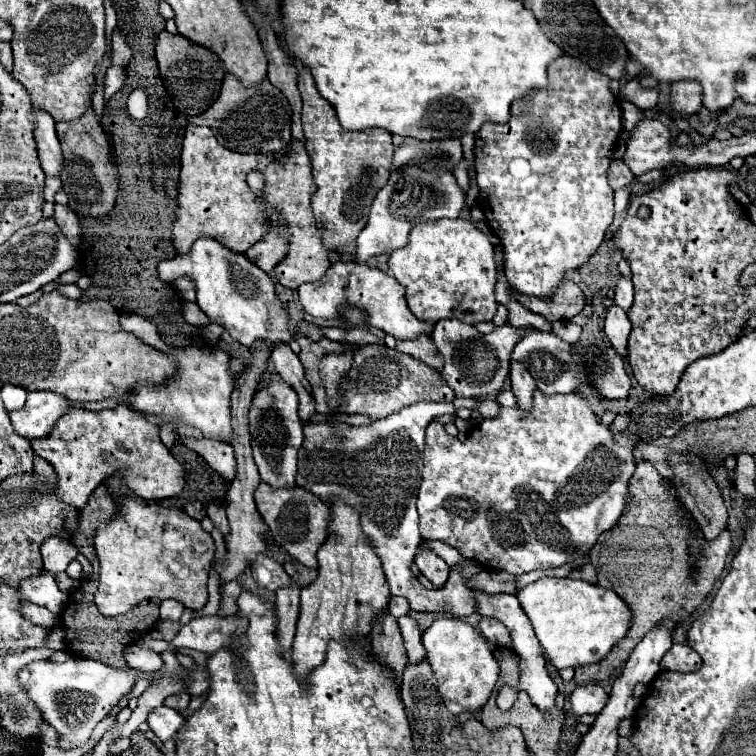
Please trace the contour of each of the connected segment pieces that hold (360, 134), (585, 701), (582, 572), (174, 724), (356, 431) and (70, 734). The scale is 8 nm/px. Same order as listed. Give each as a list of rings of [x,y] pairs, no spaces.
[[[298,65],[298,89],[304,101],[302,123],[308,139],[306,151],[310,155],[314,181],[318,185],[312,199],[314,215],[324,229],[324,245],[328,245],[330,251],[336,249],[350,255],[360,229],[366,225],[374,197],[390,179],[390,163],[394,153],[392,135],[380,127],[370,127],[364,131],[342,129],[334,107],[318,93],[316,81],[306,65]]]
[[[584,685],[572,691],[570,709],[574,715],[600,713],[600,709],[604,707],[604,701],[608,701],[608,693],[600,685]]]
[[[586,563],[584,567],[572,571],[570,577],[572,577],[572,579],[582,579],[582,581],[588,581],[588,583],[596,585],[596,569],[594,569],[592,563]]]
[[[158,707],[158,709],[152,709],[148,713],[146,723],[160,741],[166,741],[166,739],[172,739],[176,735],[176,731],[182,727],[184,719],[180,717],[180,713],[176,709]]]
[[[420,403],[410,405],[408,409],[402,409],[400,413],[392,413],[386,419],[374,421],[370,425],[352,427],[346,423],[334,423],[334,425],[304,425],[304,445],[298,451],[298,477],[296,485],[314,493],[318,499],[332,503],[334,499],[342,499],[352,509],[360,511],[360,527],[364,537],[370,541],[374,553],[382,561],[384,575],[390,585],[392,595],[402,595],[410,601],[410,607],[416,611],[448,611],[454,615],[470,615],[476,607],[476,597],[472,595],[472,589],[466,587],[464,579],[479,573],[479,564],[473,559],[464,559],[464,563],[450,568],[450,574],[446,585],[438,591],[428,591],[422,587],[418,577],[412,575],[410,563],[412,563],[412,529],[402,531],[402,523],[412,523],[412,519],[418,519],[416,513],[416,497],[422,483],[422,469],[424,469],[424,433],[430,421],[436,419],[436,415],[444,413],[456,413],[452,403]]]
[[[70,657],[64,663],[34,661],[28,663],[18,673],[18,685],[34,701],[36,709],[42,713],[44,721],[50,723],[62,737],[60,749],[74,749],[88,741],[96,723],[100,723],[110,707],[114,707],[124,693],[128,693],[140,673],[136,671],[116,671],[100,661]]]

